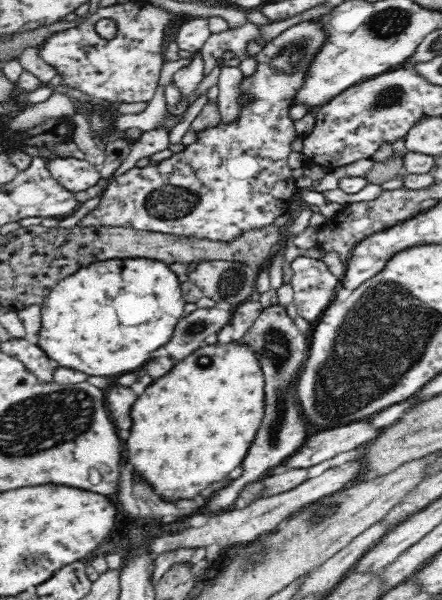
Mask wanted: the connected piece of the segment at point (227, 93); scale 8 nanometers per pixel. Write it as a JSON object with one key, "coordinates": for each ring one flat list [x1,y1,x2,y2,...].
{"coordinates":[[219,58,220,74,218,76,218,107,221,113,222,122,233,124,239,120,239,86,244,74,241,68,231,67,222,64,222,58]]}

